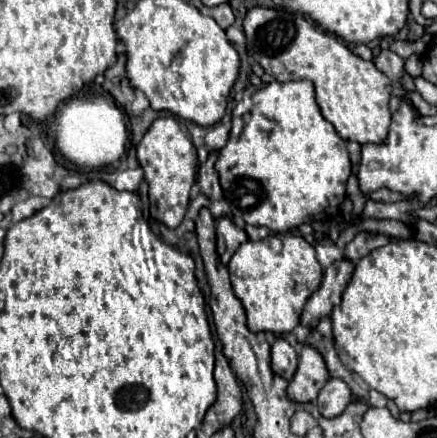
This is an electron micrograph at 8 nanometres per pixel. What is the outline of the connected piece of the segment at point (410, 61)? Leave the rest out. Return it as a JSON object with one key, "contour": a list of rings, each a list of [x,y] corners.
{"contour":[[[411,54],[411,56],[405,60],[405,70],[407,70],[407,74],[411,74],[411,76],[419,76],[419,74],[421,74],[421,56],[419,56],[419,54]]]}

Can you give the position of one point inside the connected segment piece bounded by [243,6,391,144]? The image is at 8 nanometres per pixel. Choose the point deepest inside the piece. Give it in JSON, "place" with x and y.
{"place":[354,96]}

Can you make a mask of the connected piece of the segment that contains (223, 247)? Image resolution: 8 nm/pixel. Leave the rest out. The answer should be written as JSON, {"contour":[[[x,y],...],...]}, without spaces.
{"contour":[[[221,218],[217,222],[215,230],[217,230],[217,254],[219,254],[219,262],[223,266],[227,266],[227,262],[235,254],[235,250],[247,240],[247,234],[245,234],[243,228],[239,228],[229,218]]]}

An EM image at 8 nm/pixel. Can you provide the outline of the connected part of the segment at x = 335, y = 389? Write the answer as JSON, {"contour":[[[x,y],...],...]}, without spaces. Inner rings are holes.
{"contour":[[[329,378],[317,398],[319,412],[325,418],[335,418],[345,410],[349,402],[351,402],[351,390],[341,378]]]}

